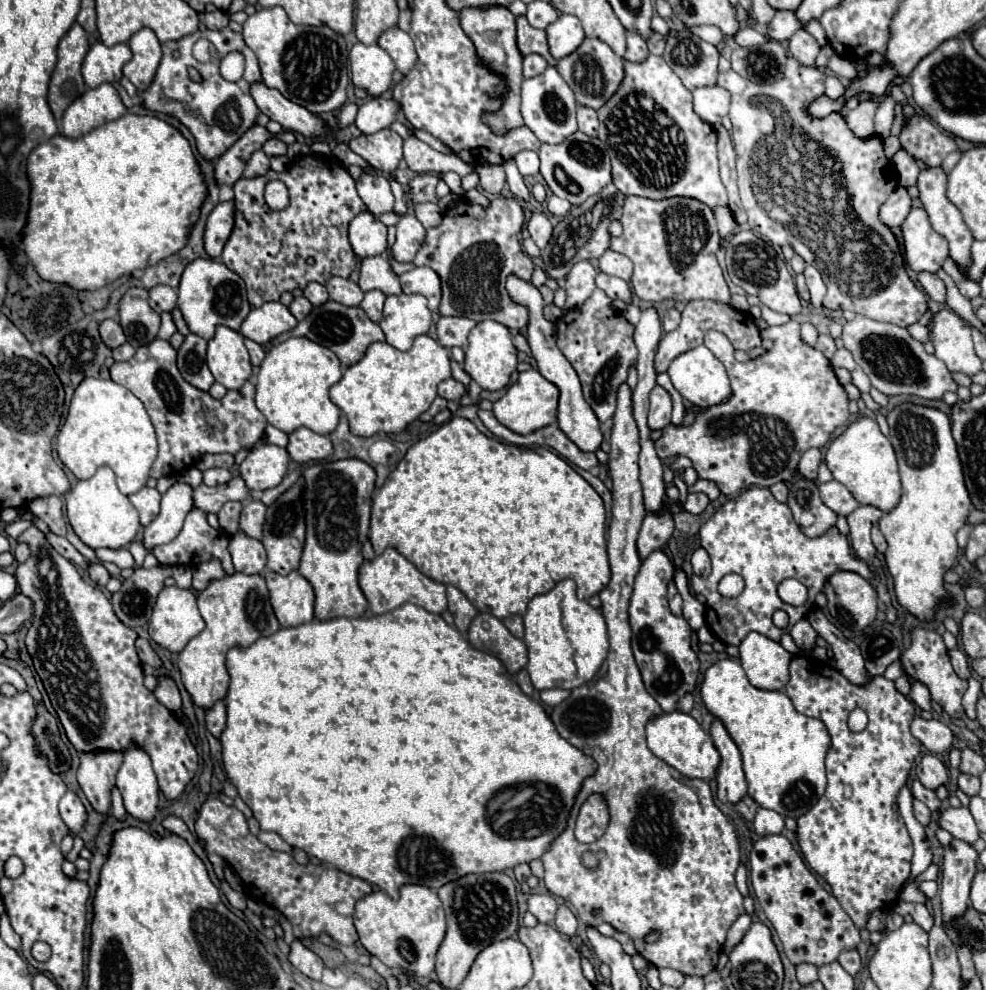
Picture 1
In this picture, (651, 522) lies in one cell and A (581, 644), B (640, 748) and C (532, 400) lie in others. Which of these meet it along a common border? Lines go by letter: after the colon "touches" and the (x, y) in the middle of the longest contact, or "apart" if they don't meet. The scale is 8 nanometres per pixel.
A: apart
B: touches (636, 538)
C: apart

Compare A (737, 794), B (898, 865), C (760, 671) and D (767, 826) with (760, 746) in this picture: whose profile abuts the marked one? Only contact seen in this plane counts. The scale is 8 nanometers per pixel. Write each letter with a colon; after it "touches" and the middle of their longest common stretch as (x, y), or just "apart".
A: touches (738, 750)
B: touches (826, 753)
C: touches (751, 682)
D: touches (772, 810)

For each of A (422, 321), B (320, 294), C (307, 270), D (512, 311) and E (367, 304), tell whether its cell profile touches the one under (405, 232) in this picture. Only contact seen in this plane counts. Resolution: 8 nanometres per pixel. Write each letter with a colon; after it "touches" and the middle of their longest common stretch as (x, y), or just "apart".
A: apart
B: apart
C: apart
D: touches (420, 246)
E: apart

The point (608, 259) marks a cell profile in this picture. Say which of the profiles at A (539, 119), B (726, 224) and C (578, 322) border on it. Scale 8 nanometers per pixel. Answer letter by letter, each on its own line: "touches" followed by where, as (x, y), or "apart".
A: apart
B: apart
C: apart

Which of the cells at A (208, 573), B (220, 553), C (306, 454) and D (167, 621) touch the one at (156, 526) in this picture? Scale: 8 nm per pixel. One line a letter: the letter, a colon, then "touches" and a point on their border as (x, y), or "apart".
A: apart
B: touches (176, 535)
C: apart
D: apart

